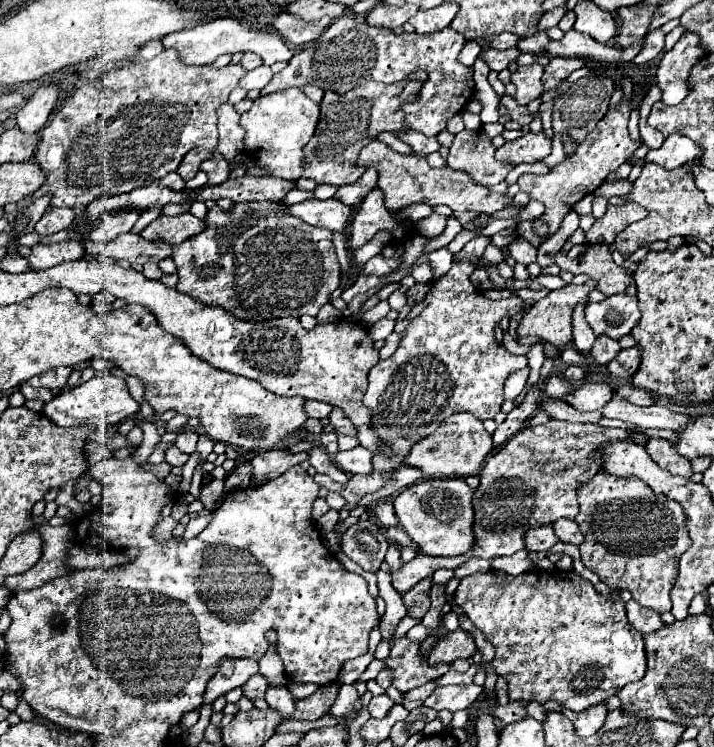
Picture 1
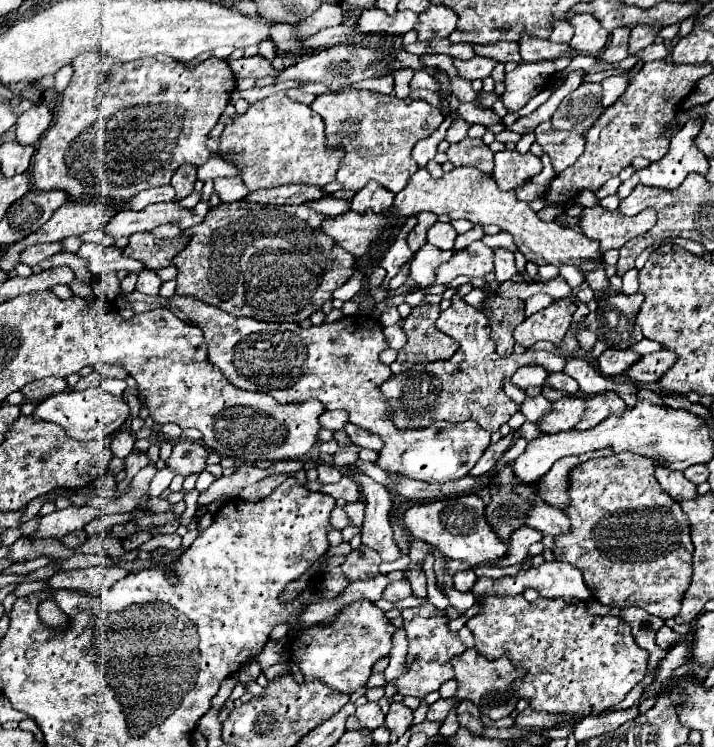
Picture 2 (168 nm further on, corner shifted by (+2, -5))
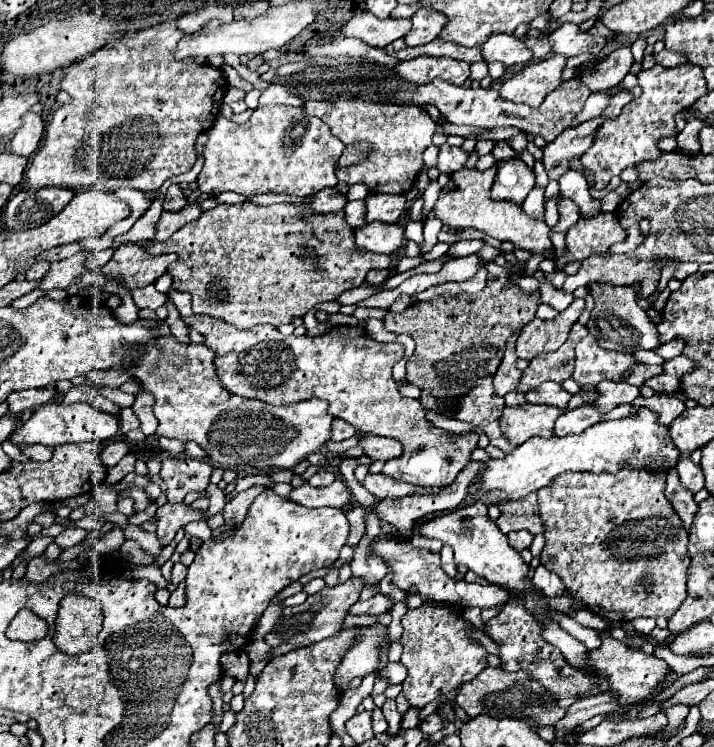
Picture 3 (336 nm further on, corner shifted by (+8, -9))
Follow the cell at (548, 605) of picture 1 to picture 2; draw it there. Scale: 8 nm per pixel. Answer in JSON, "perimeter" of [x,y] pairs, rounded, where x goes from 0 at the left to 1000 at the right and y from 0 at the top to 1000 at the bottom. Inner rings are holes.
{"perimeter":[[[731,795],[678,798],[669,806],[675,817],[653,833],[653,838],[664,849],[667,870],[683,884],[709,878],[717,892],[737,897],[731,908],[723,908],[717,913],[717,924],[725,934],[737,937],[739,945],[751,953],[818,959],[812,956],[812,942],[821,945],[821,953],[846,953],[871,940],[874,932],[905,905],[908,873],[891,862],[882,849],[880,833],[866,825],[829,825],[824,822],[821,806],[798,809],[787,801],[762,798],[754,798],[748,806],[739,806]]]}

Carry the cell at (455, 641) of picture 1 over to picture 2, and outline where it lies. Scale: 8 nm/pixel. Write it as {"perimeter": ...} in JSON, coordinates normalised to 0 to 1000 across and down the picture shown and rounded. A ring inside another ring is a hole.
{"perimeter":[[[655,867],[644,878],[633,881],[633,892],[636,892],[636,900],[639,900],[639,910],[641,910],[641,926],[639,926],[639,932],[644,937],[664,940],[672,948],[672,953],[681,956],[681,959],[686,959],[689,964],[706,961],[706,959],[711,959],[723,948],[725,934],[717,926],[717,910],[725,908],[725,905],[731,905],[734,897],[717,894],[709,881],[683,884],[672,873],[667,873],[667,867]]]}

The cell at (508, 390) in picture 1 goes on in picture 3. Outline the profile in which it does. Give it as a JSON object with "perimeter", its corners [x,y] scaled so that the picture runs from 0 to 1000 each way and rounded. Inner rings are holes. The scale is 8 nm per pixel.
{"perimeter":[[[807,431],[798,442],[796,455],[787,461],[787,466],[748,479],[748,485],[742,485],[742,490],[734,495],[728,511],[739,514],[742,519],[751,519],[765,509],[787,514],[804,498],[804,466],[810,455],[815,455],[821,447],[824,447],[824,439]]]}

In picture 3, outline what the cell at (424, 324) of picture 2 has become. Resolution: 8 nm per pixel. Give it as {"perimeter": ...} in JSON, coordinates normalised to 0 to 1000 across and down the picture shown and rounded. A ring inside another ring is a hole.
{"perimeter":[[[683,353],[683,378],[669,394],[644,396],[608,396],[597,404],[577,404],[566,418],[543,418],[538,423],[538,439],[552,447],[571,447],[583,458],[583,471],[571,482],[571,511],[588,522],[602,522],[622,549],[630,549],[630,538],[653,530],[669,506],[692,503],[706,469],[709,455],[720,442],[748,428],[754,410],[754,388],[734,391],[725,380],[714,383],[717,364],[706,356]]]}

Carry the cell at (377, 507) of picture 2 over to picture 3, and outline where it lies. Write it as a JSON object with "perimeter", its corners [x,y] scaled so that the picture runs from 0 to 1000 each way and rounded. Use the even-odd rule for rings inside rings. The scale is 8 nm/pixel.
{"perimeter":[[[510,718],[507,726],[499,731],[496,750],[490,752],[490,760],[493,760],[493,771],[507,774],[513,784],[529,782],[543,766],[541,755],[529,744],[518,742],[518,720],[515,718]]]}

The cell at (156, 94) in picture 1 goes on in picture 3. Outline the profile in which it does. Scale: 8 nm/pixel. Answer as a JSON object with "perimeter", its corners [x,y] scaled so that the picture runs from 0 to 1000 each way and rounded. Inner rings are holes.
{"perimeter":[[[227,29],[188,43],[185,48],[174,48],[162,59],[151,59],[101,86],[87,107],[87,120],[101,129],[101,137],[84,142],[73,158],[73,166],[64,171],[62,193],[48,206],[48,214],[36,230],[42,249],[81,249],[106,257],[123,252],[160,257],[168,249],[224,254],[235,238],[263,230],[275,217],[275,182],[300,166],[319,110],[305,91],[275,86],[269,75],[246,80],[244,67],[252,51],[258,51],[258,46],[249,43],[241,29]]]}

